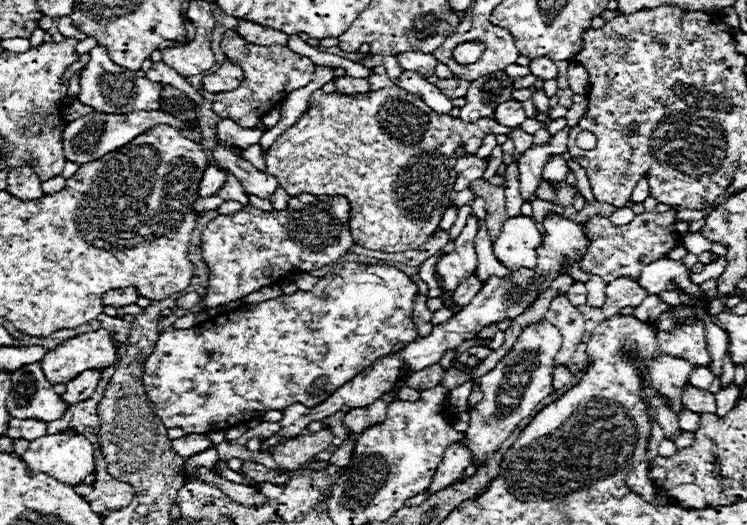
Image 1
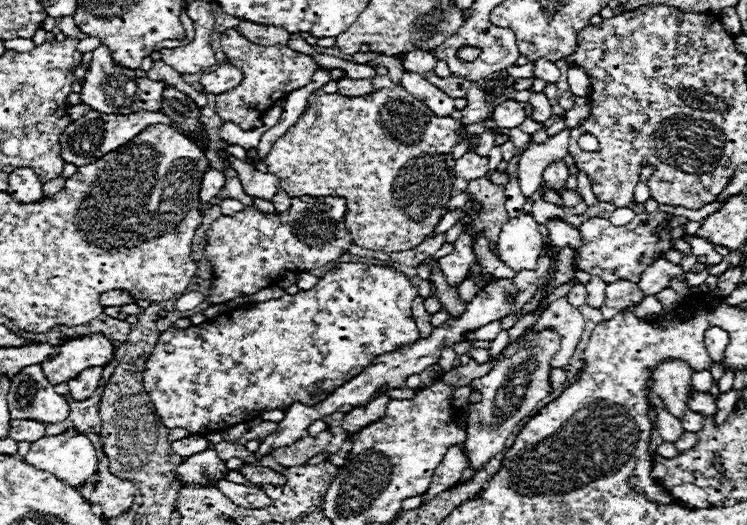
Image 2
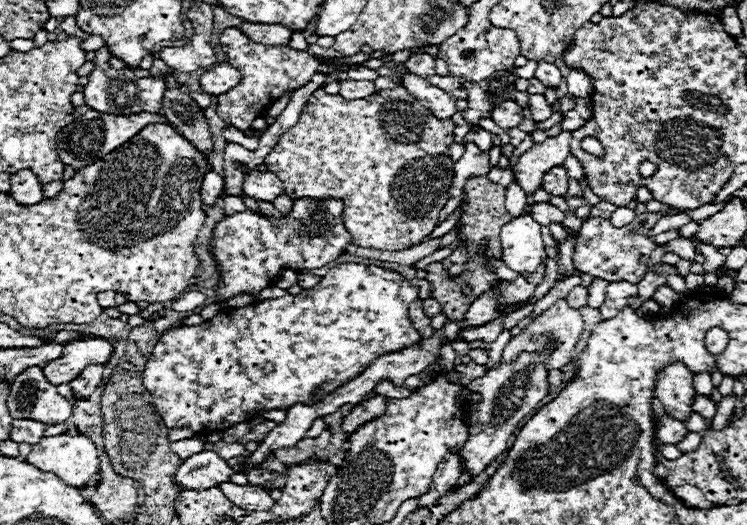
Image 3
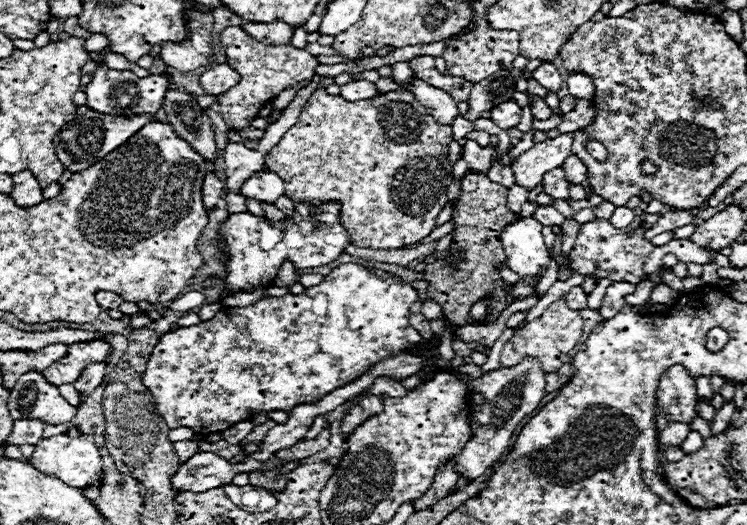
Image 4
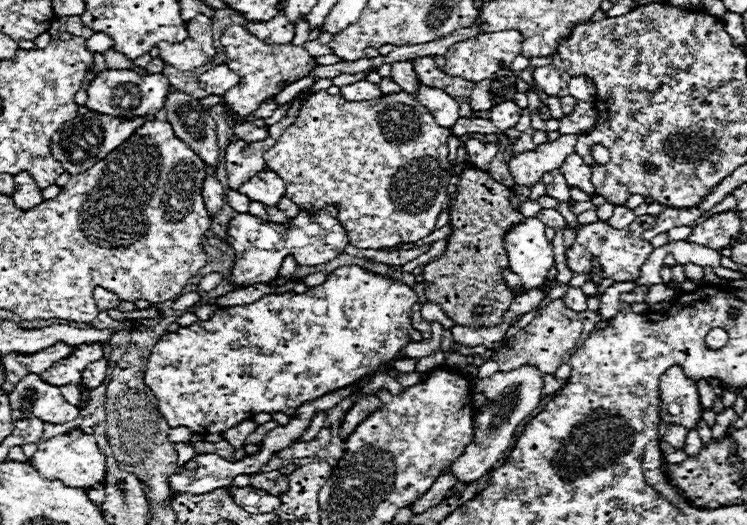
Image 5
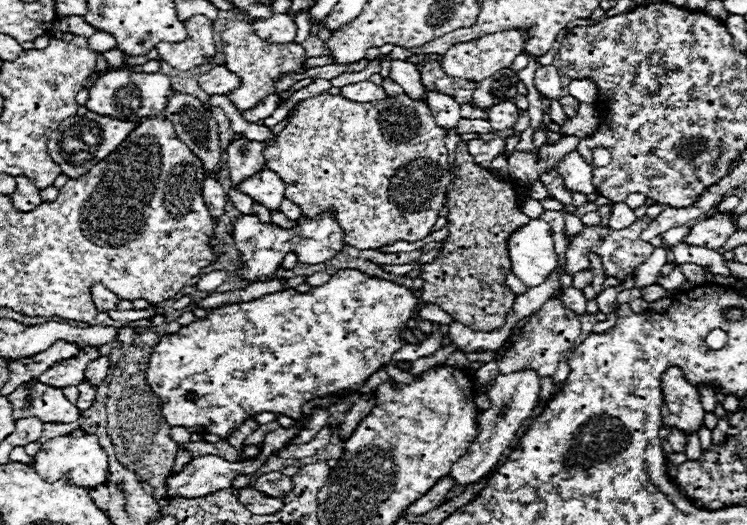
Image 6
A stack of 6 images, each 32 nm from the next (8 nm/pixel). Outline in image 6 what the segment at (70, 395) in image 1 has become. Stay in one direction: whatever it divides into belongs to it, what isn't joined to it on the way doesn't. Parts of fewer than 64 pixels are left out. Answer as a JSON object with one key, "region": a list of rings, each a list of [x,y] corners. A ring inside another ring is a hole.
{"region":[[[100,356],[96,362],[88,364],[88,370],[84,370],[84,380],[88,380],[92,386],[100,386],[100,382],[108,374],[108,366],[110,366],[108,356]]]}

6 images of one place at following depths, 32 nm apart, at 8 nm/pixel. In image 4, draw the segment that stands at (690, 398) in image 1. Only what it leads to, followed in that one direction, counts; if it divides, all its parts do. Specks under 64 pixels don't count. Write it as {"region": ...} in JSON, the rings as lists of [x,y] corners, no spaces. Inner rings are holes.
{"region":[[[698,398],[696,410],[698,410],[698,414],[700,414],[704,420],[708,420],[708,422],[712,422],[712,418],[714,418],[714,414],[716,414],[716,408],[714,408],[712,404],[706,404],[704,398]]]}

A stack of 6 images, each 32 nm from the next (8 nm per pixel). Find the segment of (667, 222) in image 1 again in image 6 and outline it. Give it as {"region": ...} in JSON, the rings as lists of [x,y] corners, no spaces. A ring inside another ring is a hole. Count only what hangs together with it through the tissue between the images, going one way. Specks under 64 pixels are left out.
{"region":[[[640,216],[624,230],[612,230],[608,226],[584,226],[584,230],[578,234],[578,238],[574,238],[574,242],[566,250],[566,270],[572,274],[588,270],[590,268],[588,256],[590,256],[590,252],[594,252],[600,256],[606,276],[612,276],[618,280],[626,280],[628,276],[636,276],[636,268],[640,264],[644,264],[644,260],[648,260],[648,256],[654,250],[652,244],[640,240],[640,234],[650,226],[650,222],[652,222],[652,218]]]}

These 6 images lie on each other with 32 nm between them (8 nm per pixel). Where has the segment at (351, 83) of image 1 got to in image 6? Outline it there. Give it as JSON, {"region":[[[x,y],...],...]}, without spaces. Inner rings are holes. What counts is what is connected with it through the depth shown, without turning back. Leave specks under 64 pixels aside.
{"region":[[[362,80],[356,84],[342,86],[342,94],[344,94],[344,98],[356,100],[356,102],[370,102],[370,100],[386,98],[386,92],[382,90],[382,86],[376,86],[370,80]]]}

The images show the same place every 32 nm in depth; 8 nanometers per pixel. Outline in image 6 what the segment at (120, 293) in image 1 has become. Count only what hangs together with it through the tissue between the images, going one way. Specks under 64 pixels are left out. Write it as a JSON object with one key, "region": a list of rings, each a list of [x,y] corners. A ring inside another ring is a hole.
{"region":[[[94,284],[92,286],[92,300],[96,304],[96,308],[100,312],[108,312],[108,310],[114,310],[116,304],[120,302],[120,298],[116,294],[112,294],[108,288],[100,286],[100,284]]]}

